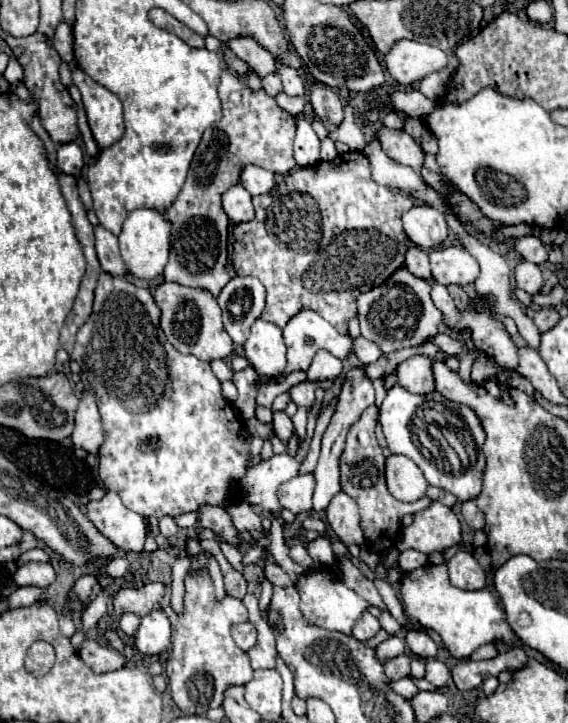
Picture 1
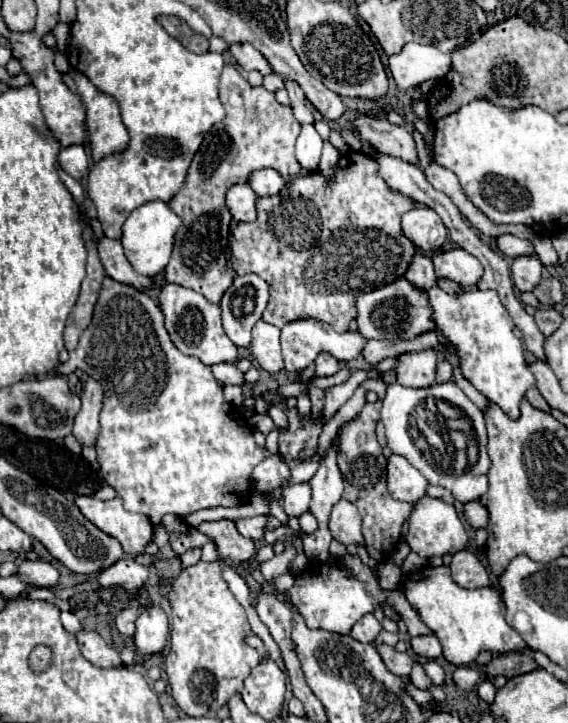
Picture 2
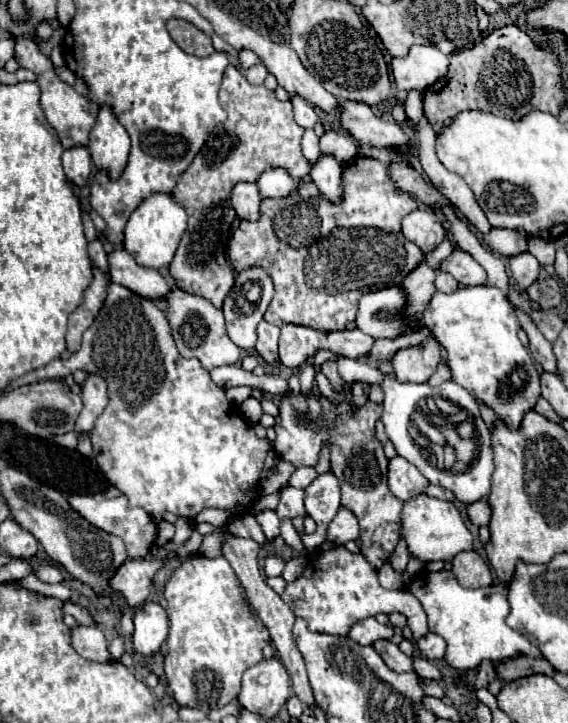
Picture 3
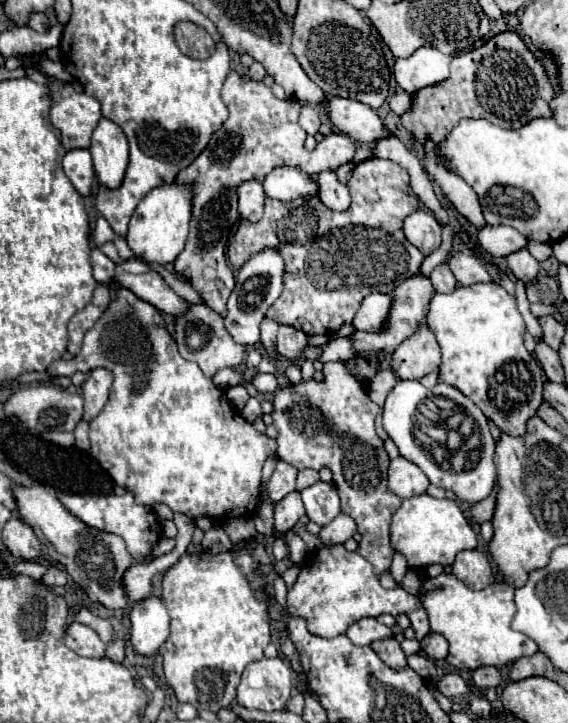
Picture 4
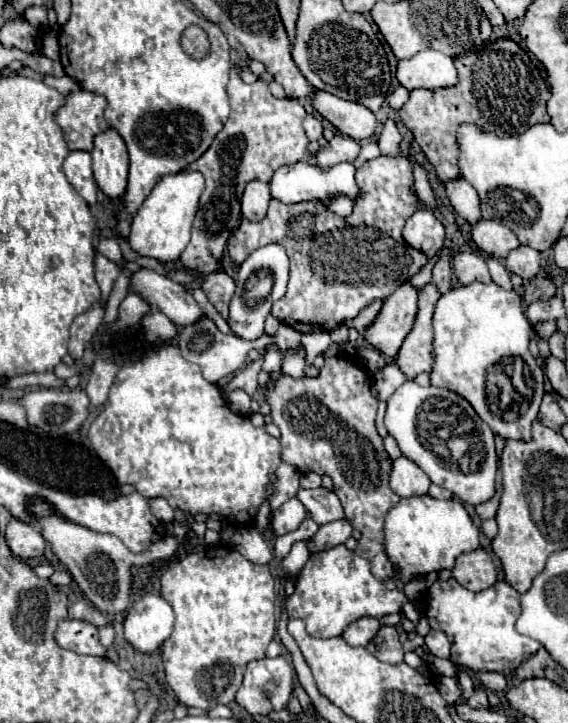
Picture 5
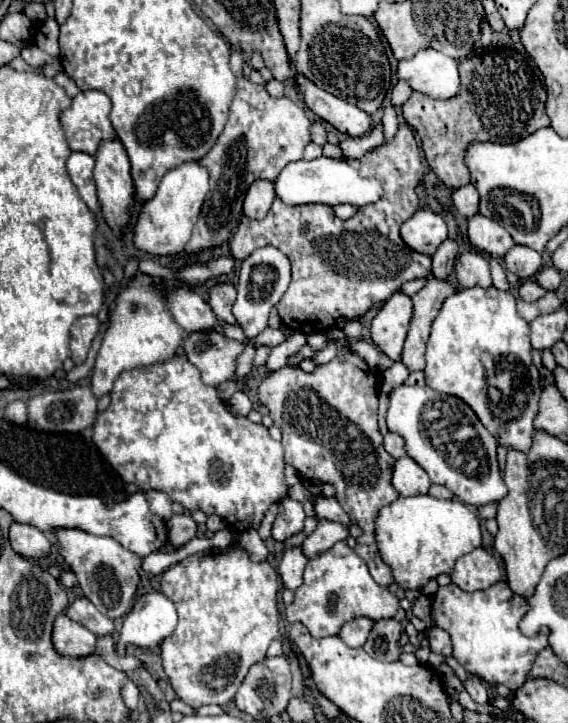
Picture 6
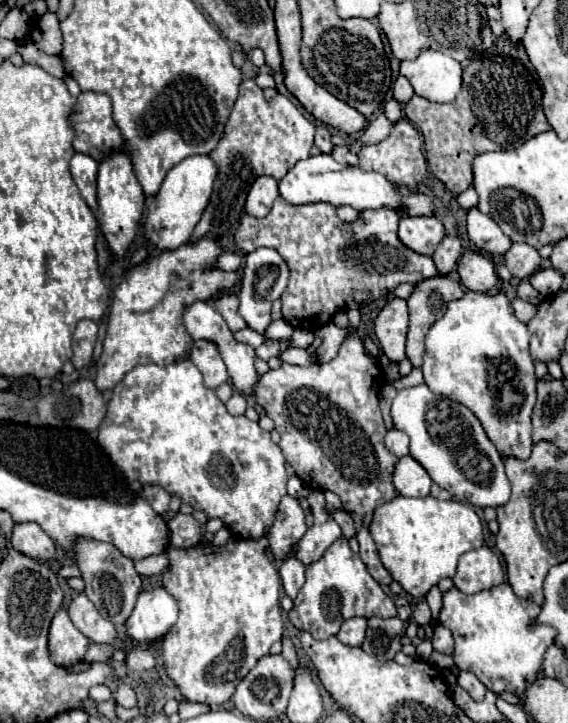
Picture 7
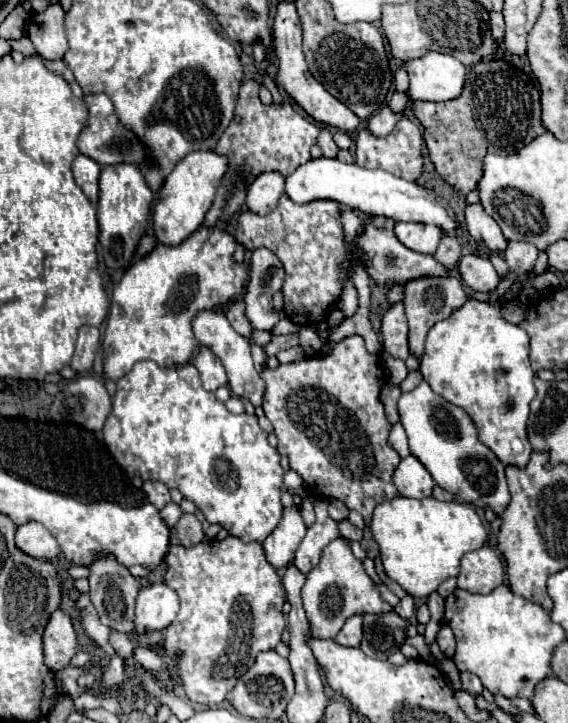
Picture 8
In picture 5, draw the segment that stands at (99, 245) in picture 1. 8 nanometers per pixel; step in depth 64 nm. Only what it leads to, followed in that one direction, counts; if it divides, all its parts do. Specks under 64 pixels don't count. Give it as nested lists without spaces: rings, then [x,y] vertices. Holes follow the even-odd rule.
[[[150,268],[134,272],[130,288],[146,302],[156,304],[176,326],[190,326],[204,318],[204,310],[186,286],[172,282]]]

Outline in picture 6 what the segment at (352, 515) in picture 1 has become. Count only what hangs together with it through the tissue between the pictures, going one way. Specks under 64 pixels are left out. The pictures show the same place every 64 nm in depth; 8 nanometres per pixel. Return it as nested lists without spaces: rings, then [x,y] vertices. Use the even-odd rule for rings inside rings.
[[[318,518],[318,526],[312,534],[308,534],[302,542],[302,554],[306,558],[316,558],[320,554],[324,554],[328,548],[332,548],[332,544],[336,540],[346,540],[348,538],[348,528],[332,522],[332,520],[324,520]]]

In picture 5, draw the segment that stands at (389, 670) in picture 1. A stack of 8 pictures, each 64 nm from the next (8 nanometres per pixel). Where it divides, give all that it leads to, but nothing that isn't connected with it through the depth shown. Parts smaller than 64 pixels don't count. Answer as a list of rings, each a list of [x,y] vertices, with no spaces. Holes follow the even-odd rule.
[[[380,626],[378,634],[368,642],[366,650],[372,652],[372,656],[376,656],[378,660],[384,660],[388,664],[398,664],[402,662],[402,656],[404,656],[404,650],[394,626]]]

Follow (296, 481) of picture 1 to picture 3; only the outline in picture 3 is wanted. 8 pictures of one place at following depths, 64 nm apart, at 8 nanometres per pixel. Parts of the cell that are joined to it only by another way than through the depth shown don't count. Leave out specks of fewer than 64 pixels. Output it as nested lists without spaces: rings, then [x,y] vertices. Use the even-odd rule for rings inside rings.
[[[292,486],[284,488],[282,494],[280,494],[276,514],[278,514],[280,520],[306,516],[306,512],[304,512],[304,490],[298,490],[298,488],[292,488]]]

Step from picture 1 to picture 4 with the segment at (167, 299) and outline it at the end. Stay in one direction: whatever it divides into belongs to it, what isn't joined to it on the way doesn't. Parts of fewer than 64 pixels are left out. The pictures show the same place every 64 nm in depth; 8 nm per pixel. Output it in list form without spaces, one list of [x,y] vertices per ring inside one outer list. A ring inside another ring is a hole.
[[[206,304],[190,306],[186,316],[176,318],[174,328],[176,328],[174,340],[178,344],[180,356],[186,358],[186,360],[196,362],[202,368],[204,376],[208,376],[208,378],[212,378],[222,368],[238,368],[244,354],[246,354],[246,346],[234,342],[234,338],[224,328],[222,316],[212,312],[212,308],[208,308]]]

